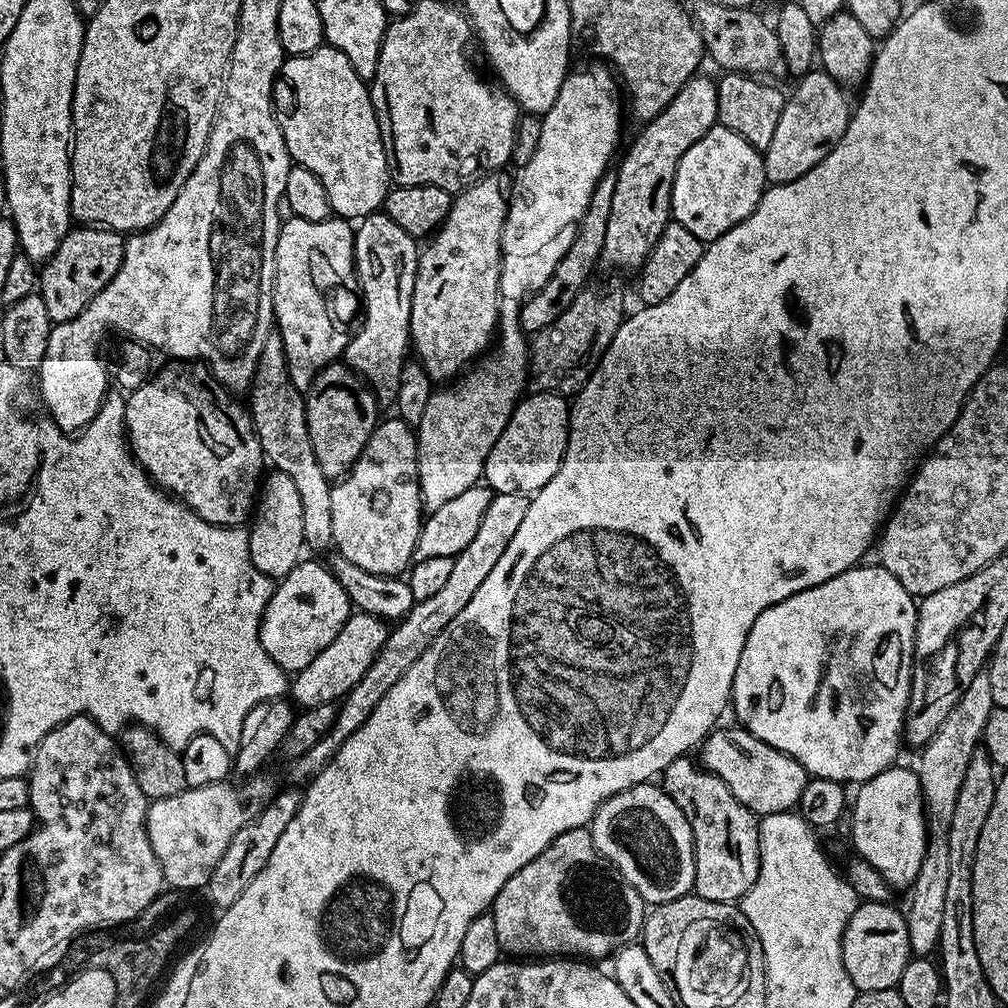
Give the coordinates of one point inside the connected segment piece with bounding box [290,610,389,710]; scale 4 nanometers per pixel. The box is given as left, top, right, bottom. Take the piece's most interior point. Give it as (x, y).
(336, 670)

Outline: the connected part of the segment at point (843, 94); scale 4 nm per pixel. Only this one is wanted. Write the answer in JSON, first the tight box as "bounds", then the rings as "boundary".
{"bounds":[762,72,854,185],"boundary":[[[806,72],[795,83],[792,96],[790,92],[784,101],[782,118],[778,118],[774,139],[770,146],[762,149],[764,178],[769,185],[794,182],[794,178],[802,178],[806,170],[814,170],[814,166],[818,166],[818,162],[822,162],[822,158],[826,158],[826,154],[838,146],[854,111],[853,105],[848,105],[849,93],[837,80],[830,78],[828,72]]]}

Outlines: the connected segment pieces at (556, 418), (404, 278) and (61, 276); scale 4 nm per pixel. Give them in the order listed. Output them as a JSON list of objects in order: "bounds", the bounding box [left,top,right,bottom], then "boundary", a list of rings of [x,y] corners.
[{"bounds":[483,392,569,494],"boundary":[[[554,392],[525,395],[512,411],[510,422],[506,422],[506,430],[502,430],[498,442],[494,442],[486,458],[483,483],[493,493],[506,494],[535,494],[542,486],[546,486],[546,482],[558,474],[558,466],[568,445],[569,411],[569,401]]]},{"bounds":[342,210,418,405],"boundary":[[[383,210],[365,216],[354,231],[356,281],[360,284],[364,325],[353,331],[342,360],[368,383],[381,405],[391,405],[398,394],[402,366],[410,356],[410,306],[414,298],[418,244]]]},{"bounds":[38,226,125,324],"boundary":[[[76,226],[62,238],[58,250],[45,260],[38,272],[38,294],[46,302],[53,324],[80,316],[82,310],[111,282],[122,266],[125,237],[112,228]]]}]

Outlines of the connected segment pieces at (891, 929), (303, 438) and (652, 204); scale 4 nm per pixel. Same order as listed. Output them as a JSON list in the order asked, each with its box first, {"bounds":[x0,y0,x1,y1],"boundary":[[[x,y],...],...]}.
[{"bounds":[842,903,908,993],"boundary":[[[861,903],[852,913],[844,928],[842,958],[857,993],[874,990],[890,990],[902,978],[902,970],[908,964],[908,931],[905,913],[895,908],[895,903]]]},{"bounds":[250,330,334,553],"boundary":[[[275,330],[268,333],[266,346],[262,346],[262,354],[250,385],[251,396],[250,415],[256,428],[256,437],[264,451],[264,459],[273,469],[285,473],[298,490],[299,501],[302,502],[305,545],[316,552],[327,553],[333,547],[334,538],[334,526],[330,526],[330,517],[334,515],[334,505],[330,503],[332,484],[326,474],[322,474],[318,458],[314,458],[314,446],[310,442],[306,422],[306,396],[296,389],[294,382],[290,382],[286,350],[280,333]]]},{"bounds":[600,74,717,273],"boundary":[[[697,74],[636,136],[620,169],[614,173],[614,202],[610,202],[610,222],[606,222],[606,242],[600,259],[603,267],[635,273],[650,258],[650,250],[662,238],[662,230],[672,220],[672,187],[682,154],[717,127],[717,81]]]}]

